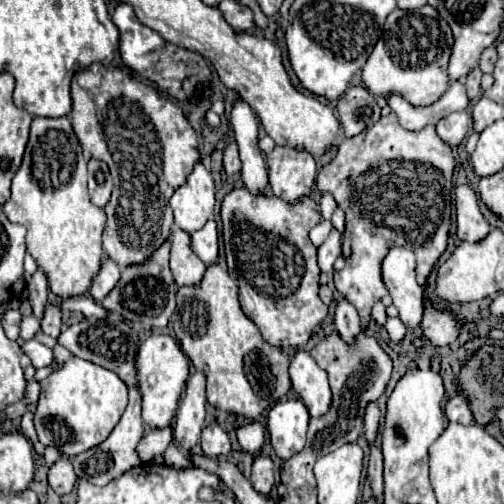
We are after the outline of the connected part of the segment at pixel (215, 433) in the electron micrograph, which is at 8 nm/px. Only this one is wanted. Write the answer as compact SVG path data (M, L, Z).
M217 423L207 425L201 431L201 449L207 457L215 457L215 459L225 457L231 451L231 443L225 429L221 429Z

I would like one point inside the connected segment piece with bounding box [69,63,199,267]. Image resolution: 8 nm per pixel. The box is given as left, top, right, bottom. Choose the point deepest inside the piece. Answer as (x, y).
(150, 148)

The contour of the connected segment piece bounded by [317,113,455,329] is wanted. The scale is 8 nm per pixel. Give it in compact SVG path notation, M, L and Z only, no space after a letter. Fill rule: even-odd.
M395 113L381 117L375 125L367 127L363 133L351 139L343 139L333 159L321 167L317 175L317 189L331 191L337 205L345 211L343 257L347 261L347 267L343 267L341 271L335 271L335 287L343 297L347 297L357 307L363 329L367 327L371 319L373 303L379 301L383 295L387 295L387 289L381 281L381 261L391 247L401 245L415 253L417 279L421 285L425 285L433 263L445 251L447 235L451 227L451 195L449 193L453 187L451 185L453 167L455 167L453 151L449 145L445 145L439 139L433 125L421 131L407 131L397 123Z

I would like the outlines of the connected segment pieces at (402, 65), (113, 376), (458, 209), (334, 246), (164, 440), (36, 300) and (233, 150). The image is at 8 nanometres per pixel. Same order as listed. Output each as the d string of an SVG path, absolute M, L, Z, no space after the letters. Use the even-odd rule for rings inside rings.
M431 7L411 11L395 9L387 19L387 43L381 37L361 69L361 79L373 95L403 95L413 107L433 105L449 89L447 63L453 35L449 25Z
M71 357L61 369L53 371L41 381L39 405L35 411L35 429L43 445L57 445L63 455L79 455L91 447L103 443L127 407L129 389L117 373L89 363L85 359ZM65 427L69 439L65 439Z
M459 185L455 193L455 213L457 213L457 237L461 241L477 243L489 235L491 225L483 219L477 197L469 185Z
M332 229L326 241L319 247L319 267L323 273L333 273L333 263L342 253L342 233Z
M163 427L163 429L153 429L151 433L147 433L139 445L137 445L137 451L139 451L139 457L143 463L151 461L155 455L161 455L165 453L165 449L169 447L171 443L171 427Z
M41 269L33 275L33 279L31 279L31 283L29 283L29 287L27 287L27 289L29 289L29 293L31 293L31 307L33 307L33 315L35 315L37 319L43 319L49 291L47 291L47 277L45 277L45 273L43 273Z
M231 141L223 153L223 169L227 175L235 175L241 171L241 161L239 161L239 151L235 141Z

